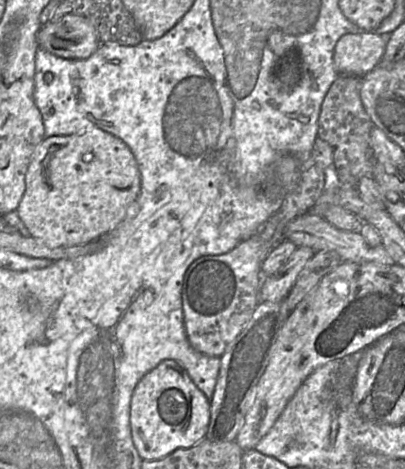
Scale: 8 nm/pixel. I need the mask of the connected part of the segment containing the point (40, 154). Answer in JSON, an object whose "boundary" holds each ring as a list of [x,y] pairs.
{"boundary":[[[99,128],[77,134],[44,137],[36,148],[25,177],[25,191],[16,209],[30,236],[51,248],[88,244],[114,230],[130,214],[141,188],[141,175],[131,149]]]}

